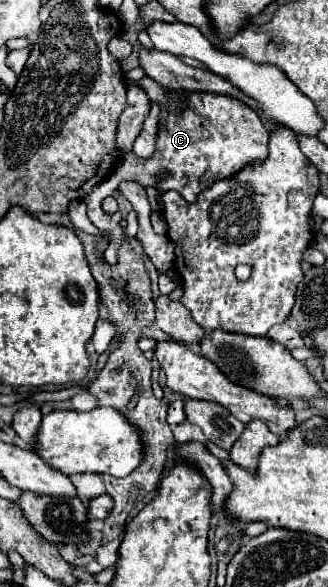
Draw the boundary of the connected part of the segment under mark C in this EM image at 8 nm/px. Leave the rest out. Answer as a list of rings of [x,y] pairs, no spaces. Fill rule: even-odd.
[[[164,88],[164,98],[162,98],[162,104],[166,106],[168,114],[166,114],[166,120],[158,126],[158,138],[156,138],[156,152],[150,156],[150,158],[138,158],[134,152],[128,152],[128,154],[122,154],[120,156],[120,162],[118,162],[118,168],[114,170],[114,174],[110,174],[106,180],[102,180],[100,184],[96,184],[92,188],[92,192],[84,198],[86,206],[88,206],[88,218],[94,226],[98,226],[102,232],[110,232],[110,246],[108,250],[104,252],[104,258],[106,262],[112,264],[112,246],[118,248],[122,244],[122,228],[118,226],[120,220],[114,220],[112,216],[106,216],[104,210],[100,208],[102,206],[102,200],[106,196],[110,196],[118,184],[122,180],[134,180],[134,182],[140,182],[142,186],[152,186],[156,190],[176,190],[182,194],[182,198],[186,202],[196,202],[196,194],[204,188],[208,188],[212,182],[220,180],[220,178],[228,178],[232,174],[236,174],[244,164],[252,162],[252,160],[264,160],[268,156],[268,138],[270,138],[270,132],[268,128],[262,124],[262,120],[258,118],[258,114],[254,114],[254,110],[242,100],[236,100],[232,96],[226,96],[226,94],[212,94],[212,92],[176,92],[176,90],[166,90]],[[180,100],[186,102],[188,108],[184,108],[182,112],[172,112],[172,106],[176,106]]]

